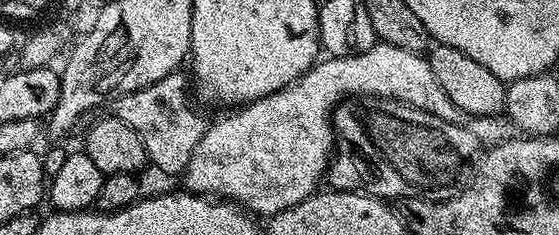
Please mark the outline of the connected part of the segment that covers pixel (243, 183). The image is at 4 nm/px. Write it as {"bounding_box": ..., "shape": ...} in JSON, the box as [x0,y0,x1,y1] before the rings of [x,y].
{"bounding_box":[184,43,464,219],"shape":[[[375,43],[368,51],[354,57],[327,56],[325,60],[315,63],[293,85],[235,108],[227,112],[230,113],[227,117],[210,123],[188,161],[184,172],[185,188],[191,193],[213,195],[218,199],[235,202],[251,214],[263,217],[262,219],[275,217],[288,207],[296,207],[296,203],[319,192],[321,185],[318,184],[321,181],[323,184],[327,176],[334,151],[332,114],[335,105],[348,97],[381,97],[383,101],[398,101],[420,111],[428,111],[428,115],[436,115],[457,125],[463,124],[464,114],[458,110],[456,103],[452,103],[452,99],[448,99],[448,95],[444,95],[440,83],[436,83],[436,75],[432,75],[429,60],[421,53]]]}

